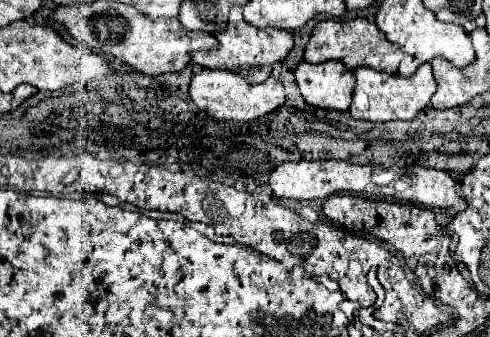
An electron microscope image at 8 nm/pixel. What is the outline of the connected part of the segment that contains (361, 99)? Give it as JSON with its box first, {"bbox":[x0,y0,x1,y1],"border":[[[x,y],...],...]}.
{"bbox":[350,63,436,121],"border":[[[424,63],[418,67],[418,71],[412,77],[402,77],[398,73],[384,73],[384,71],[374,71],[370,67],[356,67],[354,69],[356,77],[356,89],[350,105],[350,115],[354,119],[366,119],[366,121],[412,121],[418,111],[422,111],[426,105],[430,105],[430,97],[436,91],[434,75],[430,63]]]}

